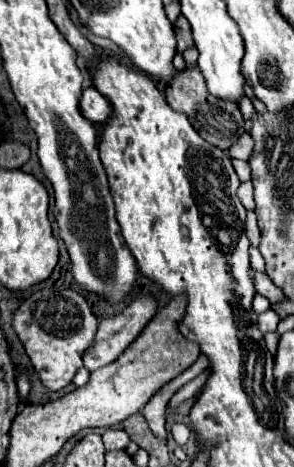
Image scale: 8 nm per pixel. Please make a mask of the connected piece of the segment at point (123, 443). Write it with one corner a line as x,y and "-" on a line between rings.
105,430
103,442
107,450
125,450
129,444
129,436
125,430

